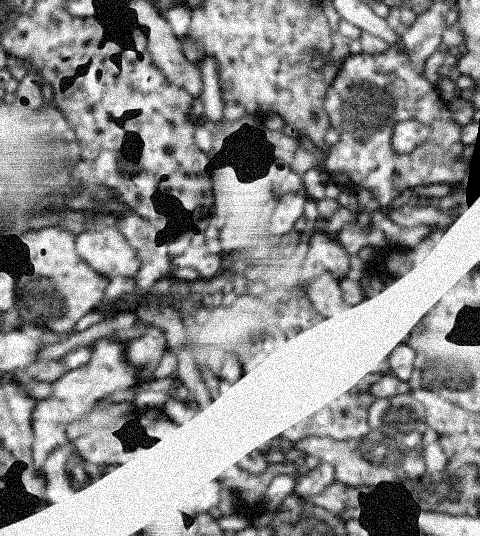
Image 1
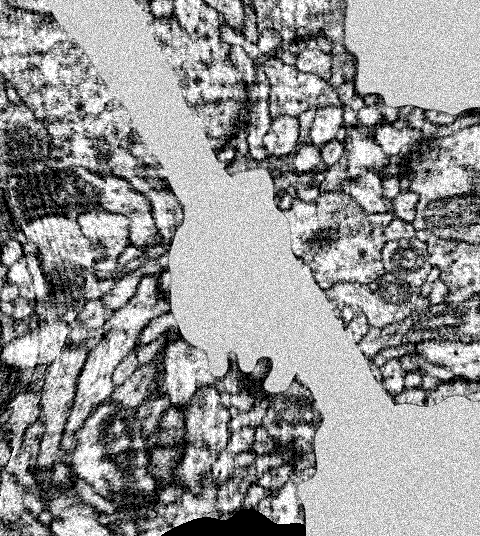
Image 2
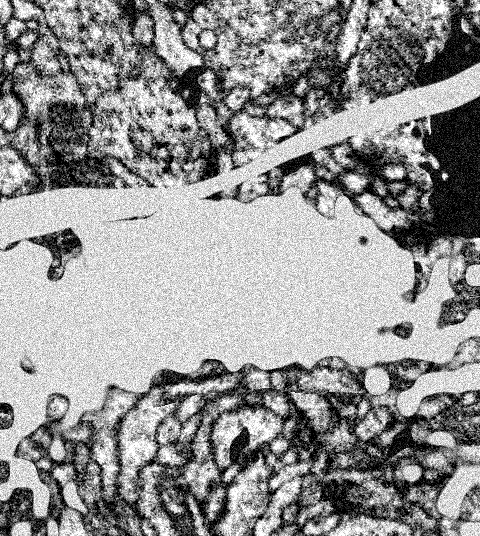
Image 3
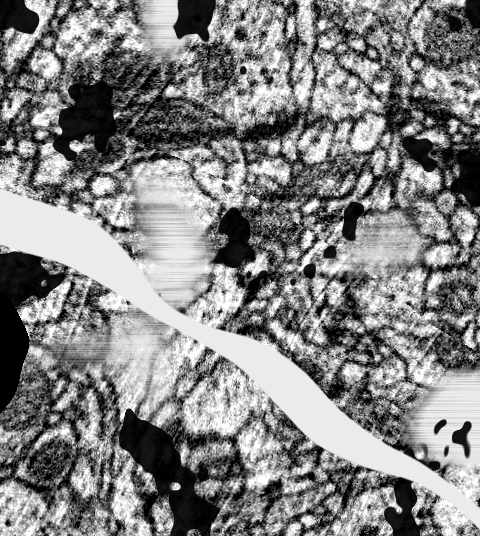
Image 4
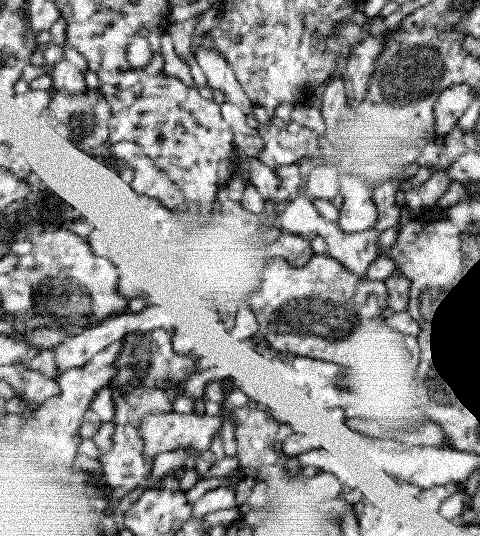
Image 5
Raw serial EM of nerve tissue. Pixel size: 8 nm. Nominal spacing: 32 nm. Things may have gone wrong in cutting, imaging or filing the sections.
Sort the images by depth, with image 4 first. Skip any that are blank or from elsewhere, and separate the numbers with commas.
4, 1, 2, 3, 5

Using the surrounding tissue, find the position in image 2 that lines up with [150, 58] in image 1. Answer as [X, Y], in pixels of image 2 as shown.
[178, 18]

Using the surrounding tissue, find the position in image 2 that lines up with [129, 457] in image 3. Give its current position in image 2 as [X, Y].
[78, 409]

